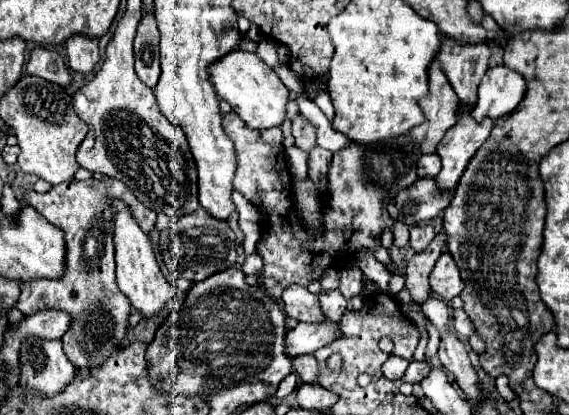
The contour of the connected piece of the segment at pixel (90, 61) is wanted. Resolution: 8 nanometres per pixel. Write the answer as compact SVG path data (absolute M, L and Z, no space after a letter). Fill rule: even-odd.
M75 34L75 36L65 40L65 46L67 46L69 66L75 72L87 74L99 62L99 42L97 42L97 38Z

